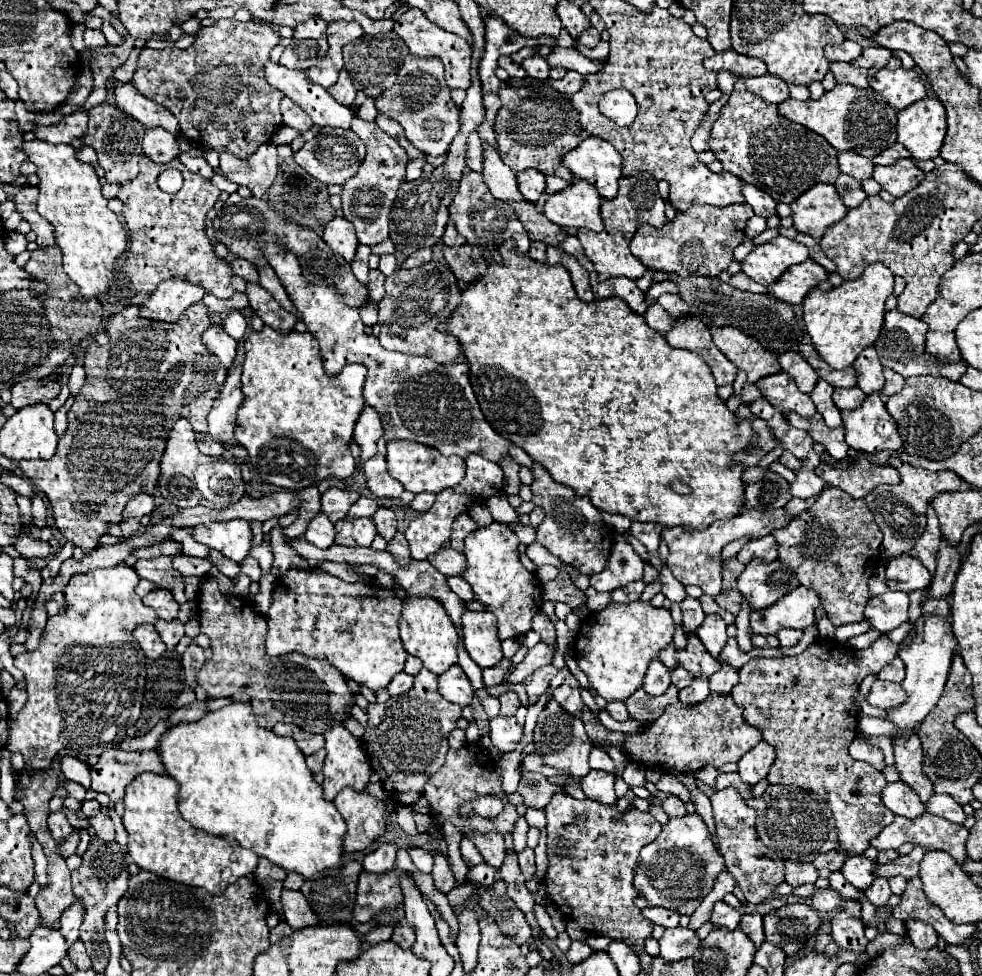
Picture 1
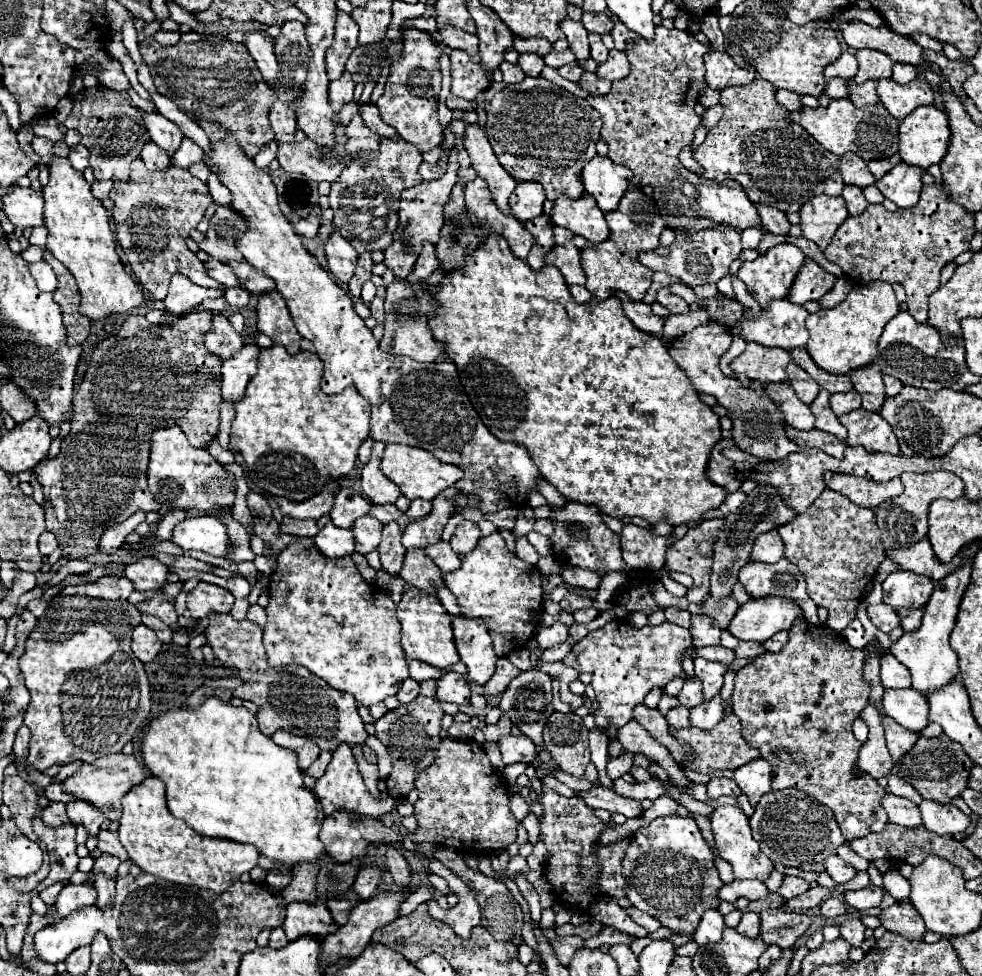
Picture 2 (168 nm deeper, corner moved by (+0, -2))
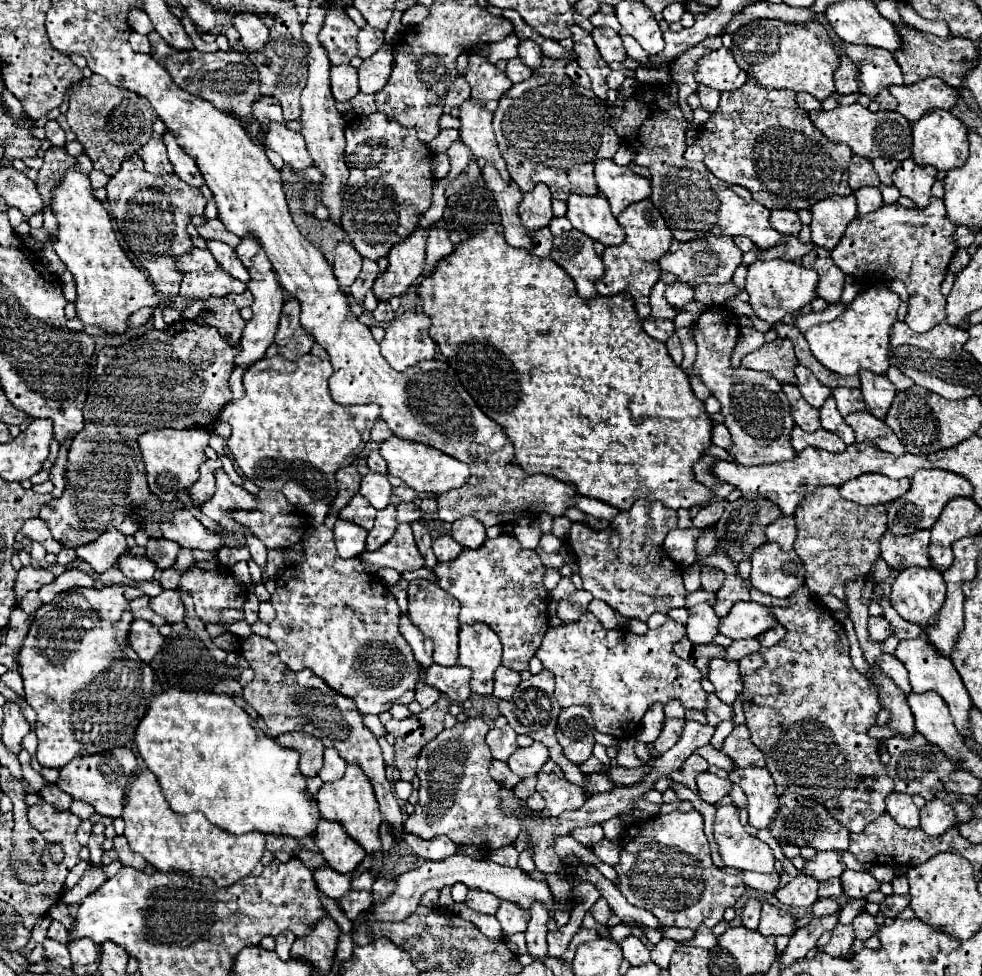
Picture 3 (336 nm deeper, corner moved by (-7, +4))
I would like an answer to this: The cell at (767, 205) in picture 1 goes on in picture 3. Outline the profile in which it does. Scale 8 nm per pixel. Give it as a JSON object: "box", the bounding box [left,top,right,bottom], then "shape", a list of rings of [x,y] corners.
{"box":[771,210,801,234],"shape":[[[771,210],[771,226],[781,234],[799,234],[801,220],[791,210]]]}

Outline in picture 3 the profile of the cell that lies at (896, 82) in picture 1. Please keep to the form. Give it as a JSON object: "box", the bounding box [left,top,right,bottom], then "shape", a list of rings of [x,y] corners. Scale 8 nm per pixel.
{"box":[889,78,959,122],"shape":[[[939,78],[919,80],[915,84],[911,84],[911,86],[905,86],[905,84],[891,86],[889,92],[899,102],[897,112],[903,114],[909,122],[919,120],[931,108],[949,110],[957,102],[957,96],[959,96],[957,90],[947,86]]]}

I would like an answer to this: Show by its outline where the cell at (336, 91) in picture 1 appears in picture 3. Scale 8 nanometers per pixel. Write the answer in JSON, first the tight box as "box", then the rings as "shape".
{"box":[331,64,357,102],"shape":[[[351,64],[331,66],[331,92],[337,102],[349,102],[353,96],[357,96],[357,68],[353,68]]]}

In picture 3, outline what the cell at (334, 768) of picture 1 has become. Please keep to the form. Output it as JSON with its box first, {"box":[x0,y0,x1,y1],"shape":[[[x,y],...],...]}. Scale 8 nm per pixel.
{"box":[317,764,381,874],"shape":[[[347,764],[345,776],[341,780],[325,782],[321,786],[321,790],[317,792],[317,804],[319,804],[321,818],[341,822],[343,828],[347,830],[347,834],[353,840],[357,840],[365,848],[365,852],[377,854],[377,858],[373,860],[373,868],[371,868],[371,872],[377,874],[379,868],[381,868],[381,842],[379,842],[381,814],[379,814],[379,806],[377,806],[377,800],[375,800],[371,780],[365,776],[365,772],[361,772],[359,764]]]}

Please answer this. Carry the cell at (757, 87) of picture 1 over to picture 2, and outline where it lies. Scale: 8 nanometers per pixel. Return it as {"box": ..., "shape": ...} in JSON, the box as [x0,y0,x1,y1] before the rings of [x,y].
{"box":[776,90,802,112],"shape":[[[778,90],[776,92],[776,100],[784,106],[784,108],[788,108],[790,112],[794,112],[794,110],[800,110],[802,108],[802,102],[800,102],[800,96],[796,94],[796,92],[788,92],[788,90]]]}

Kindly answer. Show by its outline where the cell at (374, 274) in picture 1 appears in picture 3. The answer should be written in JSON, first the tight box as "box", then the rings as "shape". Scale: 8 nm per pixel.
{"box":[373,302,395,324],"shape":[[[381,302],[381,304],[373,310],[373,320],[375,320],[377,324],[389,324],[393,318],[395,318],[395,312],[393,312],[393,308],[389,306],[389,302]]]}

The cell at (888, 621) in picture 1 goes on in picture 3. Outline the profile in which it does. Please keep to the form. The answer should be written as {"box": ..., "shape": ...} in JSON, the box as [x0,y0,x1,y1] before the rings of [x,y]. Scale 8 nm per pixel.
{"box":[869,616,893,640],"shape":[[[871,616],[869,618],[869,630],[871,630],[871,640],[885,640],[893,634],[891,624],[883,616]]]}

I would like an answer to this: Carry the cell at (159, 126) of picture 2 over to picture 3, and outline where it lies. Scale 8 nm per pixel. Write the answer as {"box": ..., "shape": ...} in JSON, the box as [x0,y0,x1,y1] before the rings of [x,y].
{"box":[163,130,205,186],"shape":[[[167,130],[167,132],[163,134],[163,142],[165,142],[165,146],[167,146],[169,160],[171,160],[171,164],[173,164],[173,172],[175,172],[181,180],[185,180],[187,184],[191,184],[191,186],[201,186],[201,184],[205,184],[205,180],[203,180],[203,176],[201,176],[195,160],[179,146],[177,134],[171,132],[171,130]]]}

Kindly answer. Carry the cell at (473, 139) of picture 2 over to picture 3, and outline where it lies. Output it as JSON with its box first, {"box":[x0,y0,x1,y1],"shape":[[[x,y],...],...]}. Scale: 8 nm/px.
{"box":[459,100,511,184],"shape":[[[465,100],[461,104],[459,118],[461,118],[459,140],[463,140],[475,156],[481,156],[489,164],[493,164],[499,170],[501,178],[511,184],[509,172],[505,168],[505,160],[499,154],[495,134],[493,134],[493,128],[491,128],[491,118],[493,118],[491,112],[481,108],[479,102],[475,102],[475,100]]]}

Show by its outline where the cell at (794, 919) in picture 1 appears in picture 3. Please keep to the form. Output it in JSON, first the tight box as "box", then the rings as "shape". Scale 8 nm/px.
{"box":[759,904,795,936],"shape":[[[763,904],[759,932],[765,936],[779,936],[779,934],[791,936],[795,932],[795,916],[787,910],[779,910],[771,904]]]}

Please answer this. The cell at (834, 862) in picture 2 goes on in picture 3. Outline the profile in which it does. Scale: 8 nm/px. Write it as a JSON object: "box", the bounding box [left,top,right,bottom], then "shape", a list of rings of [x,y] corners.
{"box":[805,852,845,882],"shape":[[[817,852],[813,860],[807,860],[805,874],[813,876],[815,880],[823,882],[833,876],[841,876],[845,872],[845,864],[841,862],[839,852]]]}

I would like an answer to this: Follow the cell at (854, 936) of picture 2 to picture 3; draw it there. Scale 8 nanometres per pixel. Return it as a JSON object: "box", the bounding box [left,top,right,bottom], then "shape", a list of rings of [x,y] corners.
{"box":[853,912,877,942],"shape":[[[861,912],[861,914],[853,920],[853,930],[855,930],[855,936],[865,942],[865,940],[867,940],[869,936],[873,936],[875,930],[877,930],[875,918],[873,918],[871,914],[867,914],[867,912]]]}

